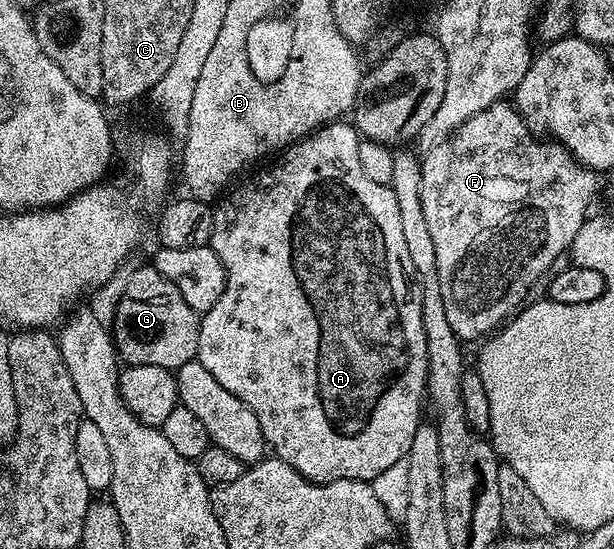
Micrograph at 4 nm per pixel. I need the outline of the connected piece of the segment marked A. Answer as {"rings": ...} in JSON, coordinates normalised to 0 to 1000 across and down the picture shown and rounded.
{"rings":[[[568,222],[531,226],[490,250],[482,262],[463,271],[456,279],[458,291],[448,293],[433,313],[419,313],[414,321],[401,319],[394,335],[381,333],[352,366],[339,443],[363,481],[366,519],[363,532],[357,536],[357,550],[350,550],[350,557],[344,557],[344,565],[327,576],[319,654],[352,689],[357,703],[376,710],[376,718],[383,718],[383,725],[389,725],[389,732],[396,732],[409,747],[409,754],[422,761],[428,798],[443,829],[472,845],[489,867],[500,869],[511,882],[537,882],[547,874],[606,878],[624,856],[635,854],[643,842],[661,834],[669,820],[671,798],[689,770],[686,727],[691,730],[695,721],[699,676],[686,536],[679,523],[669,463],[663,463],[663,441],[656,434],[650,368],[643,368],[643,353],[635,337],[617,337],[598,324],[585,295],[585,262],[585,242]]]}

